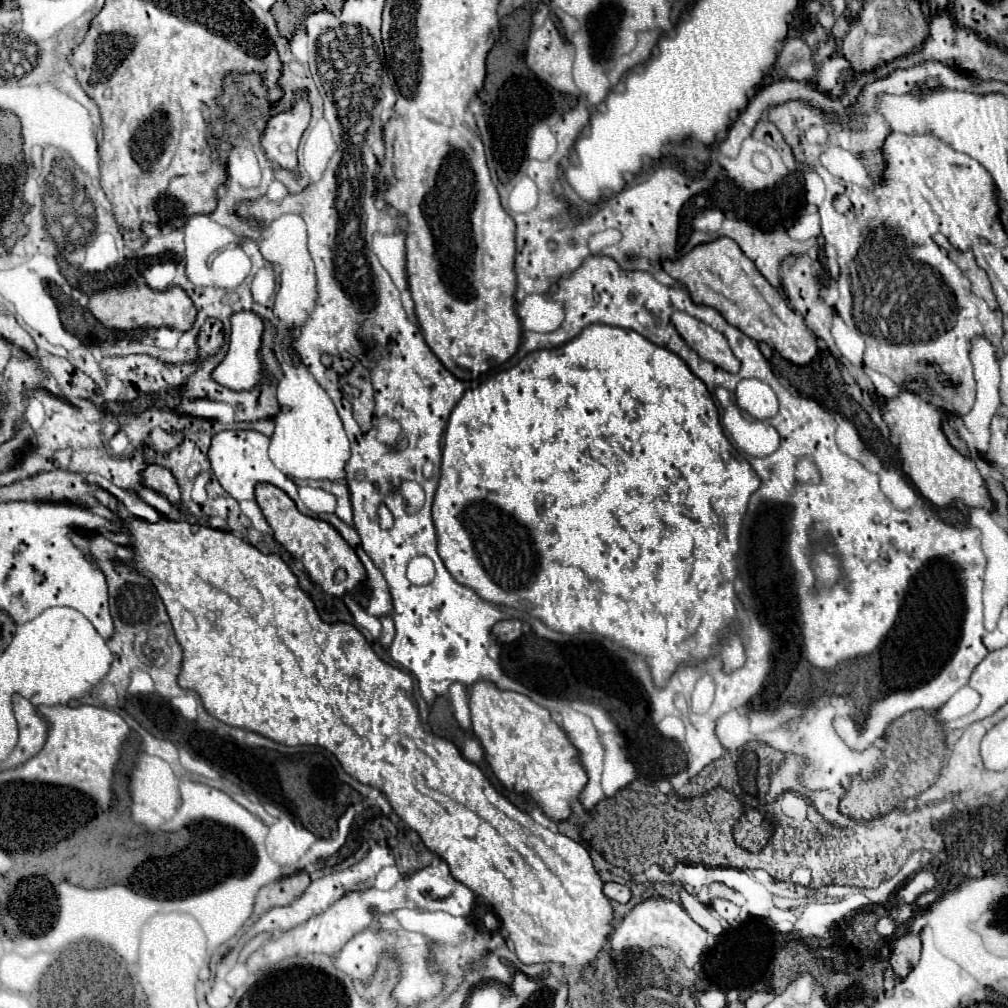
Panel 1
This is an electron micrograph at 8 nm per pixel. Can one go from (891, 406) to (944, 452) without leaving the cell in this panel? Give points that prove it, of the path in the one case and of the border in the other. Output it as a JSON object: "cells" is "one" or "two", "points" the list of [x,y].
{"cells":"one","points":[[932,434]]}

